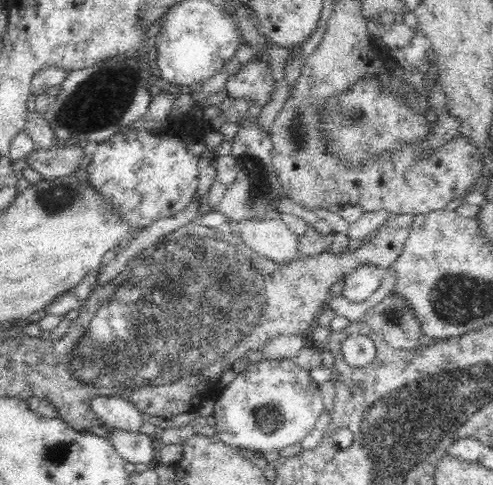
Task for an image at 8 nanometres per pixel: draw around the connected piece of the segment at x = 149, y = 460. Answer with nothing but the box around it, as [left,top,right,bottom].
[109,431,157,466]

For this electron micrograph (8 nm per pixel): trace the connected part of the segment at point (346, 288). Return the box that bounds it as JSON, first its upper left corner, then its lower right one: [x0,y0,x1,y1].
[341,264,385,302]

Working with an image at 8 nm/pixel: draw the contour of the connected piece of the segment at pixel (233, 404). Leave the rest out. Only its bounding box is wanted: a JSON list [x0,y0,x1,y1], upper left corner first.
[215,358,324,455]

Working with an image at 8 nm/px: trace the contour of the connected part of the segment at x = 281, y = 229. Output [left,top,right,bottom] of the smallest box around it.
[225,220,304,263]

